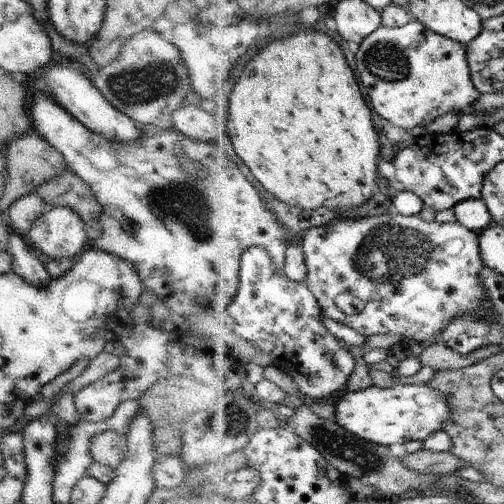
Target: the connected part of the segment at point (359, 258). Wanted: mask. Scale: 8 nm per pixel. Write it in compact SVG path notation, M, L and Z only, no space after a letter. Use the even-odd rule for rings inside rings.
M392 212L361 219L347 217L345 220L339 219L333 226L310 230L304 236L302 246L309 267L306 284L319 299L325 316L350 325L366 337L379 333L396 333L407 343L428 342L434 345L442 340L443 333L458 314L495 307L480 278L484 262L480 256L479 236L459 221L426 222L422 216ZM342 294L354 296L358 310L356 315L347 316L338 310L340 306L336 304L336 300Z

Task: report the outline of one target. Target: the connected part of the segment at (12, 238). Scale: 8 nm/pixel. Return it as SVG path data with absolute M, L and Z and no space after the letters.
M12 231L9 236L7 252L13 259L11 261L11 271L37 288L48 285L50 276L45 265L30 254L22 234Z

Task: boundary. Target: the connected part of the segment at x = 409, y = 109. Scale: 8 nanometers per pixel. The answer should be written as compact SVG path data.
M420 20L401 28L383 24L362 44L358 64L377 113L396 127L426 128L451 113L479 117L491 114L474 110L481 94L471 78L466 45L437 34Z

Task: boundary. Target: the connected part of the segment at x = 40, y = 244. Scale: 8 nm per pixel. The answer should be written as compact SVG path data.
M52 206L49 212L42 214L40 219L36 220L26 236L30 237L32 245L50 258L76 258L89 247L90 239L87 236L87 226L88 224L85 224L80 216L77 216L70 208Z

